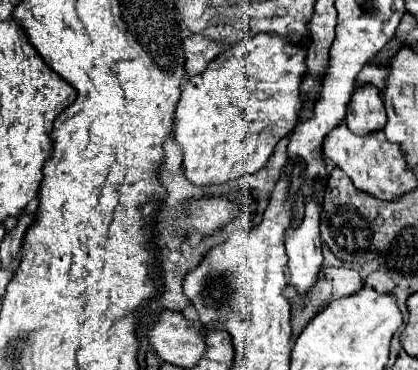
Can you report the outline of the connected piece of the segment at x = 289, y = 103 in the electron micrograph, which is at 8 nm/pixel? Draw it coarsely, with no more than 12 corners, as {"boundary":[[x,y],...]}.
{"boundary":[[259,33],[185,83],[191,183],[265,167],[299,123],[309,41]]}

